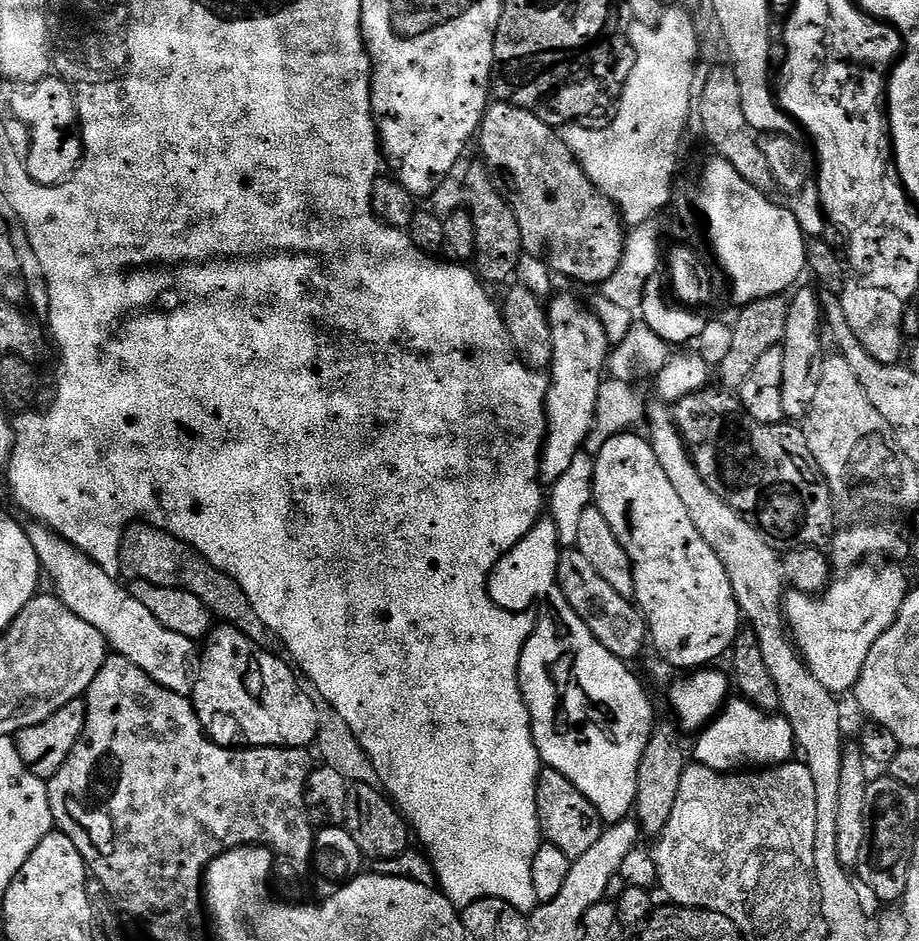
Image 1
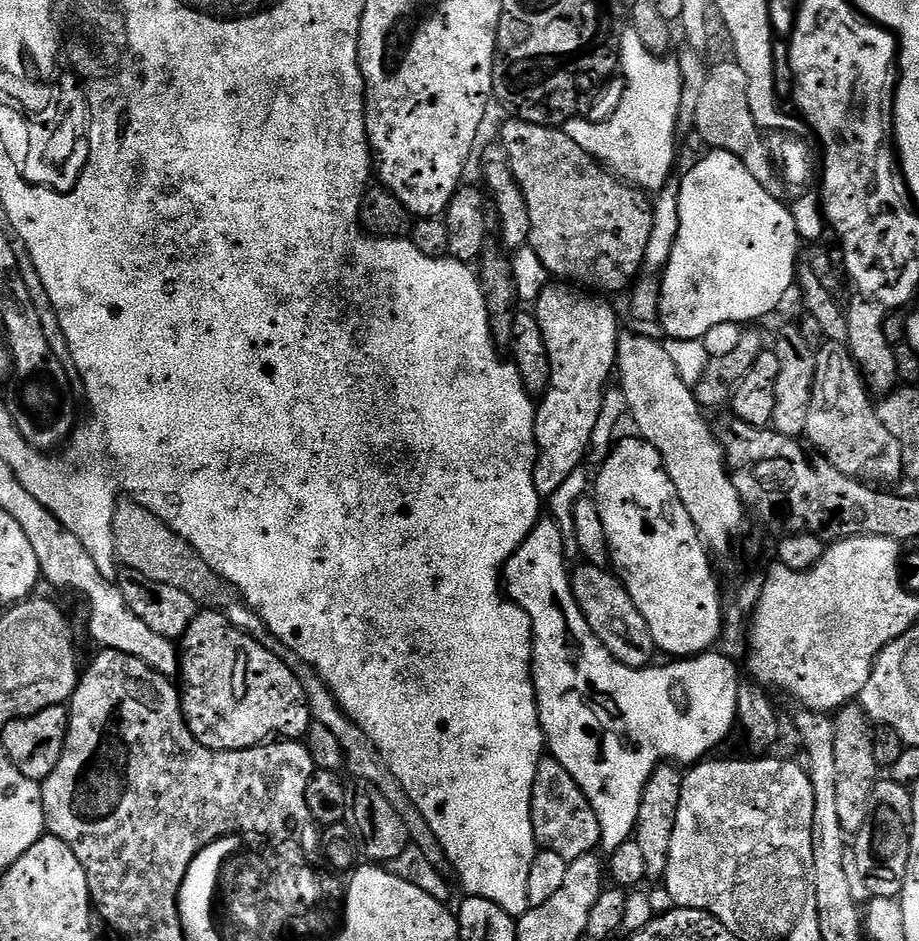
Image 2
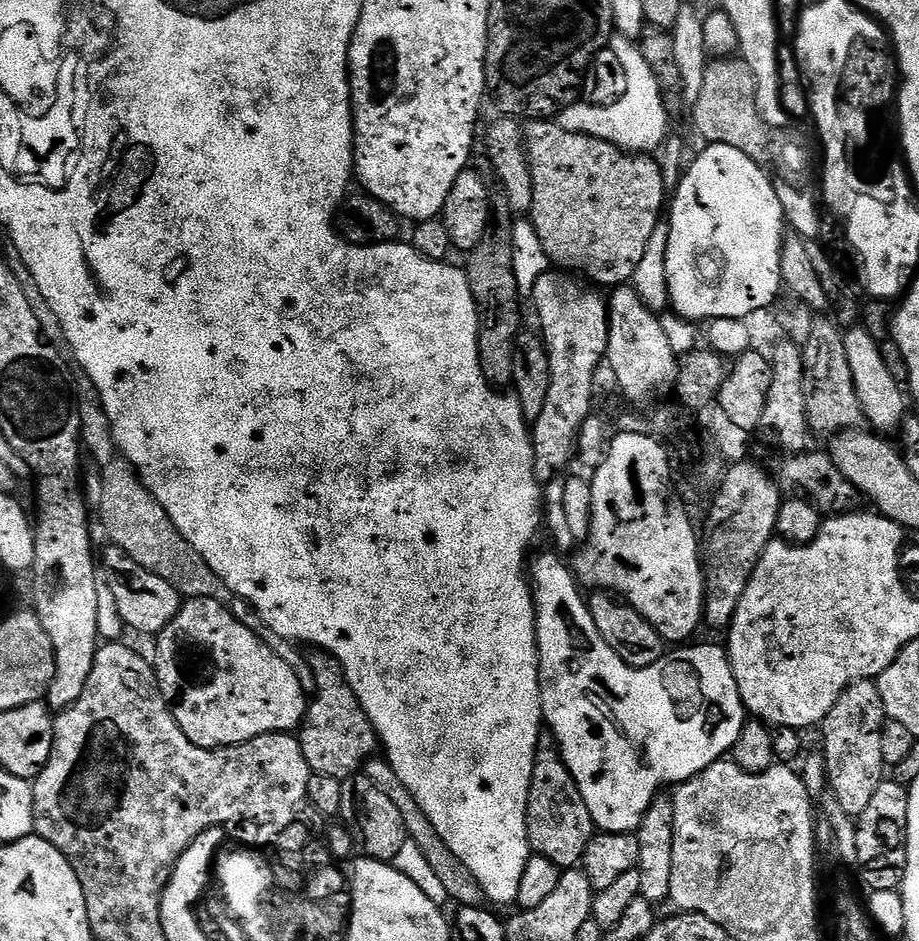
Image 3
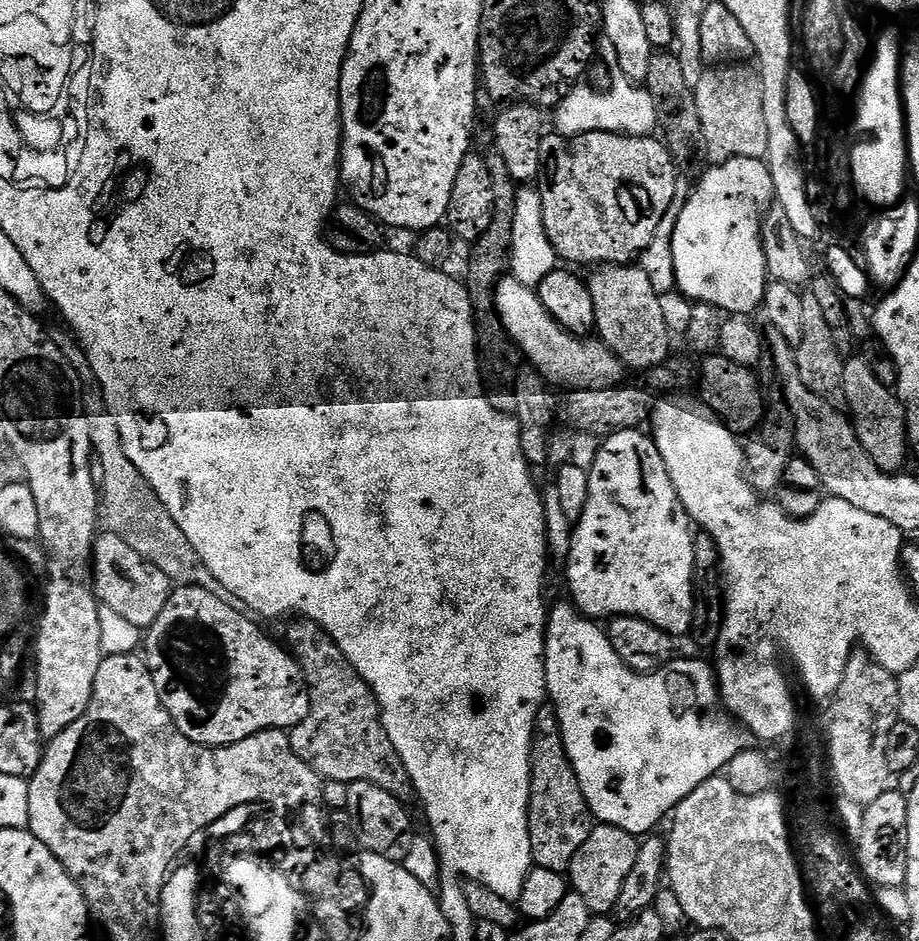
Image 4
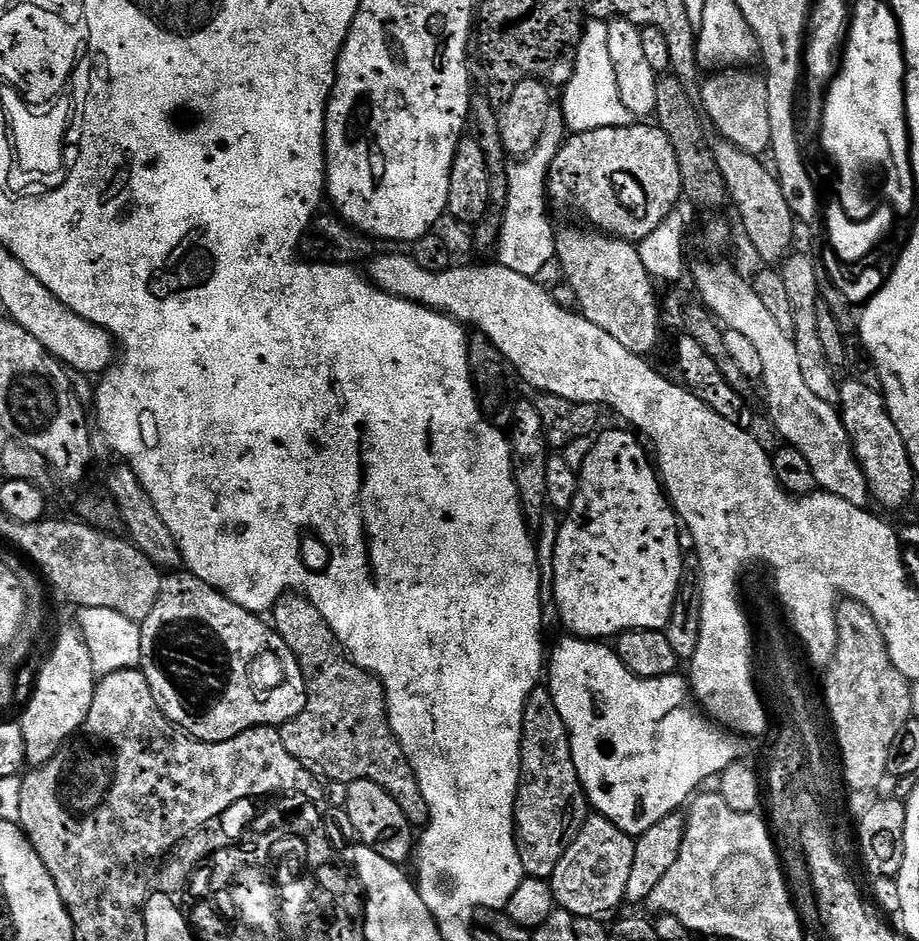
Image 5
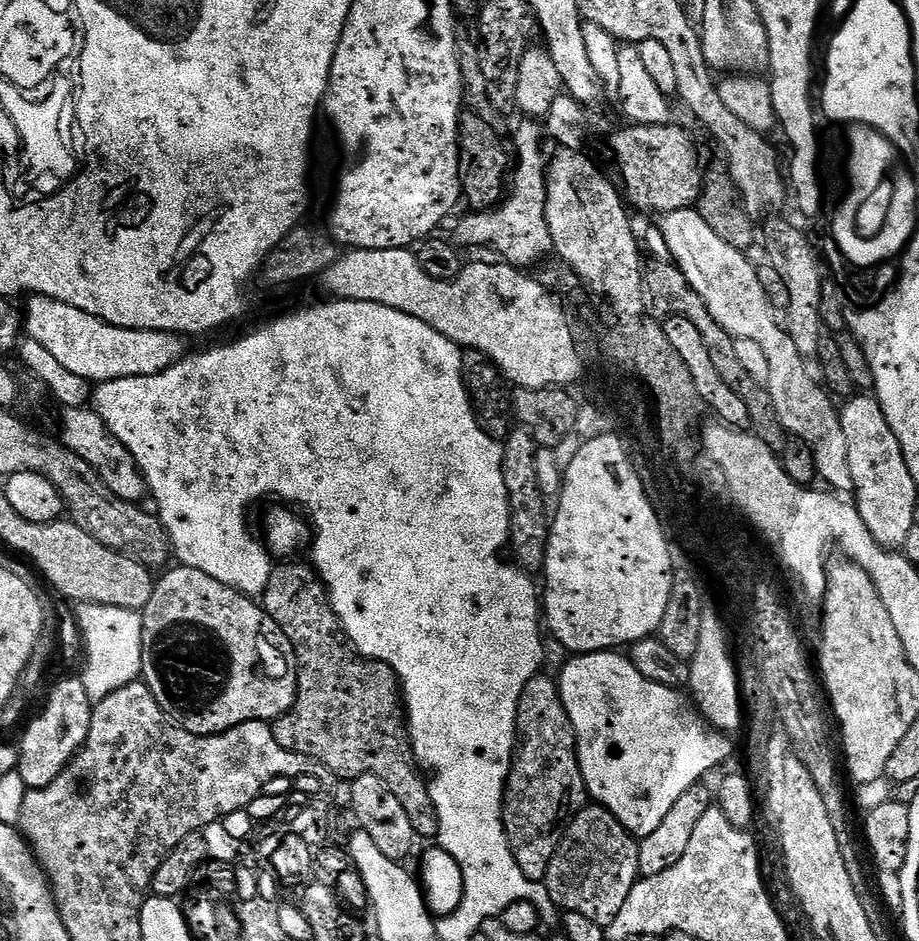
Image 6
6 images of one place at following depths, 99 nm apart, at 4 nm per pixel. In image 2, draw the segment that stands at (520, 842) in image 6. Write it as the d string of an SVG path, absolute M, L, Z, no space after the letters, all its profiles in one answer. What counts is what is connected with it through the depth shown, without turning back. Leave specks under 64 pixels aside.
M551 754L538 762L532 791L532 825L536 843L543 851L562 854L569 862L595 853L601 847L598 814L574 778Z

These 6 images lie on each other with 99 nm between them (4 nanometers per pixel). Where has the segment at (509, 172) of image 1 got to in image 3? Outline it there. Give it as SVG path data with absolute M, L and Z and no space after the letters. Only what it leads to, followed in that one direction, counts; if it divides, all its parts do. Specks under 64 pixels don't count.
M552 120L531 121L524 128L524 147L528 150L528 165L530 166L530 174L534 182L534 202L532 203L530 221L534 226L534 230L538 232L542 248L545 254L548 255L549 261L557 269L563 270L566 273L579 274L585 281L591 282L593 285L601 286L600 284L605 284L605 289L608 290L617 286L627 285L633 279L635 270L638 269L642 256L646 251L646 246L650 243L650 236L654 234L655 228L662 221L662 213L666 208L666 191L664 189L659 159L653 158L648 154L625 152L623 148L593 136L583 136L582 134L574 134L570 130L562 130L560 123L553 122Z

